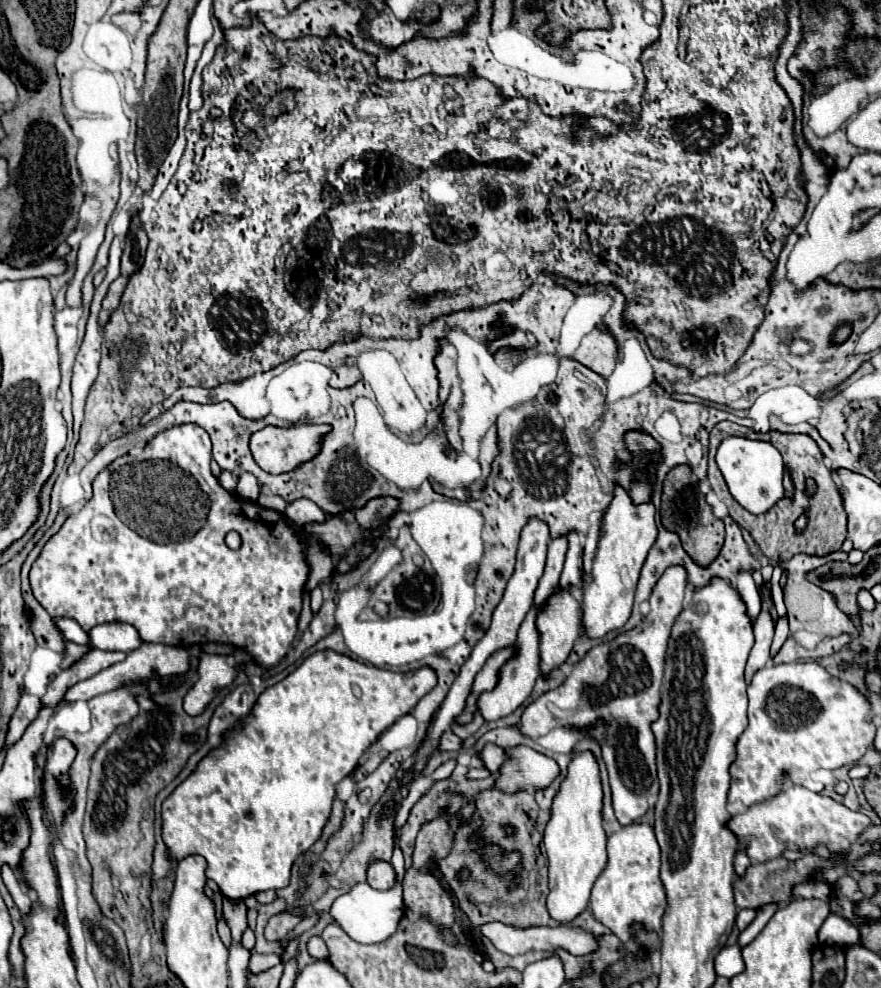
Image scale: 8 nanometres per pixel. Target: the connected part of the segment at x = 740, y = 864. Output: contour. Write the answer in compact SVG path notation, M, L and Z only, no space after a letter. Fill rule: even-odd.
M741 848L735 856L735 876L745 876L745 870L751 866L749 856L745 854L745 848Z

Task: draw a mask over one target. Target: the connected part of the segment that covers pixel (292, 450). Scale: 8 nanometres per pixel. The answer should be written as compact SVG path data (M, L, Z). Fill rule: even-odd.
M305 424L291 426L291 428L265 426L263 430L259 430L251 436L251 454L253 454L255 462L271 474L289 472L319 452L319 438L323 434L327 434L329 430L331 430L331 426L305 426Z

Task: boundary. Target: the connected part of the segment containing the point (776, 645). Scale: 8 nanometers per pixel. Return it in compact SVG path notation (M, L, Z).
M779 618L777 626L775 626L775 638L773 638L773 646L771 646L771 656L777 656L779 648L785 644L789 636L789 624L787 624L787 618Z

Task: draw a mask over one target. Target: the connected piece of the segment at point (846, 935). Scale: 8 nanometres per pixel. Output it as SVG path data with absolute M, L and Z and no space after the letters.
M831 912L823 926L819 928L819 942L831 946L847 946L859 942L859 930L851 924L851 920Z

